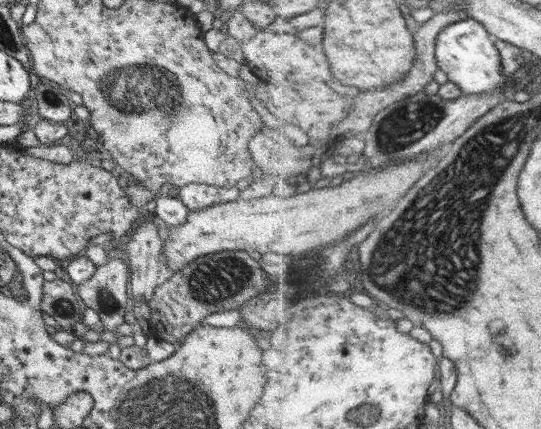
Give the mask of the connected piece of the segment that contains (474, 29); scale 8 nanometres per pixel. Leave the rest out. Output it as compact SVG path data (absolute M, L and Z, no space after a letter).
M477 19L462 20L441 31L436 43L436 58L438 68L446 74L449 81L459 86L462 96L494 92L508 84L508 77L514 77L502 73L503 62L495 46L495 38L484 23Z

